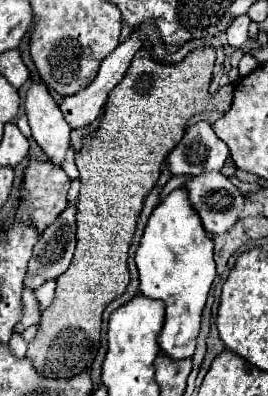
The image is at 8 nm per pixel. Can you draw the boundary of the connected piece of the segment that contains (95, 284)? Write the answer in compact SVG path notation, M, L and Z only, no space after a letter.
M213 46L191 50L181 62L169 66L149 58L149 48L141 48L125 78L109 94L99 128L83 140L81 150L75 154L81 174L75 216L77 246L71 266L57 278L55 300L43 310L37 334L27 350L43 376L69 378L93 364L99 350L101 314L129 284L127 252L143 200L155 186L165 156L185 134L187 120L207 110L213 64Z

